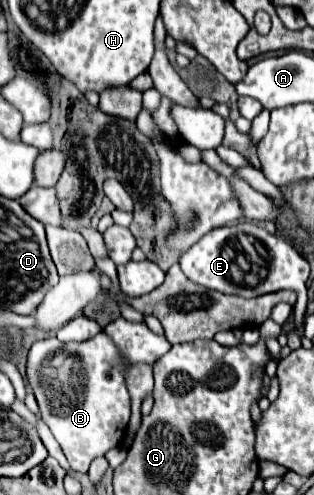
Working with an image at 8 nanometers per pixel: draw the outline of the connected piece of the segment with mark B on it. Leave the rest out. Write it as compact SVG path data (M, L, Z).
M99 332L97 336L83 342L63 342L63 344L61 340L51 336L37 340L31 346L25 364L25 378L37 398L43 420L51 428L55 440L59 442L65 458L69 460L71 470L87 472L93 458L105 456L107 450L115 448L121 442L131 418L131 396L125 384L127 368L129 362L105 332Z

